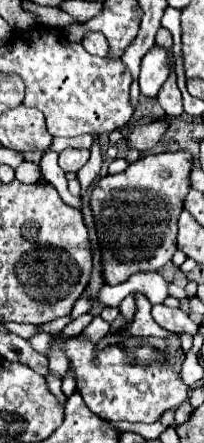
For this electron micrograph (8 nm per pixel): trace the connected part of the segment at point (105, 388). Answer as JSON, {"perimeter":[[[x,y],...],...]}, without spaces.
{"perimeter":[[[76,335],[66,339],[62,349],[68,357],[68,369],[76,379],[78,393],[88,409],[104,421],[156,423],[164,411],[174,409],[188,399],[188,385],[180,379],[172,361],[150,343],[138,345],[134,351],[124,351],[120,343],[114,343],[114,347],[106,347],[96,357],[96,343]]]}

